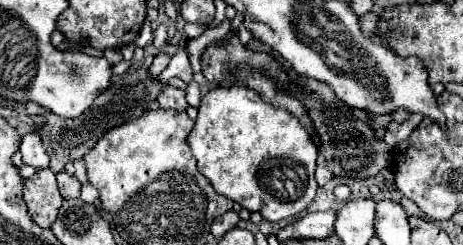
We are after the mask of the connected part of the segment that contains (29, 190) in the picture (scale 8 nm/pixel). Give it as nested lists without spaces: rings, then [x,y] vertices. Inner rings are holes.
[[[45,168],[37,170],[31,178],[27,178],[23,186],[23,200],[33,222],[41,228],[51,228],[63,202],[57,190],[55,174],[49,168]]]

